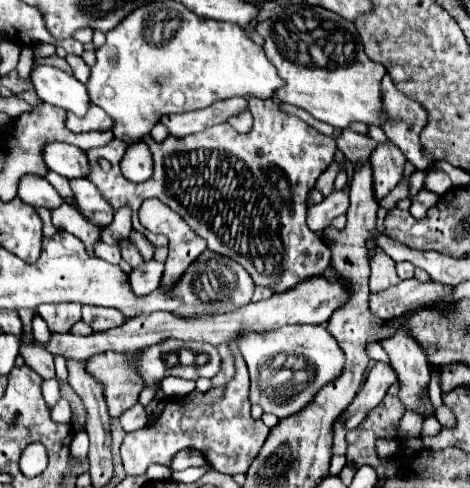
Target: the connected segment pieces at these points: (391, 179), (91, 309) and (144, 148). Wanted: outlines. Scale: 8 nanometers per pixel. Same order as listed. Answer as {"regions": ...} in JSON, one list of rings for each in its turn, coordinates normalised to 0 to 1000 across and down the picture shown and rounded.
{"regions":[[[[832,287],[798,299],[789,311],[789,340],[802,410],[811,410],[849,373],[849,365],[857,365],[862,332],[866,324],[857,324],[857,311]]],[[[177,627],[177,660],[198,672],[198,680],[219,680],[232,672],[249,672],[266,660],[253,635],[236,635],[223,627]]],[[[300,287],[270,299],[266,320],[257,324],[257,352],[274,373],[309,373],[326,357],[326,324],[317,299]]]]}

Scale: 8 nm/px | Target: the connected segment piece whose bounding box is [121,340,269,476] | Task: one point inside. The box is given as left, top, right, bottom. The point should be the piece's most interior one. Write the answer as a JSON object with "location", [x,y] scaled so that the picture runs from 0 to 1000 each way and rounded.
{"location":[464,867]}

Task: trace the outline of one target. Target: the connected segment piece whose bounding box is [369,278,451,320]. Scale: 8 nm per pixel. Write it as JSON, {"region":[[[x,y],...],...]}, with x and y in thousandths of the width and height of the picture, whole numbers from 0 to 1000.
{"region":[[[879,570],[845,586],[832,586],[823,594],[794,598],[785,607],[785,631],[789,631],[789,643],[798,643],[802,652],[828,656],[832,648],[849,648],[891,627],[926,627],[955,598],[960,590],[938,586],[930,578],[900,582]]]}

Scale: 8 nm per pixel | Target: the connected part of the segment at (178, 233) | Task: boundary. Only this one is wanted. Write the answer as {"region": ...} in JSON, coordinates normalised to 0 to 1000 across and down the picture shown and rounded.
{"region":[[[317,406],[313,414],[300,418],[300,459],[326,475],[326,480],[347,480],[360,488],[360,525],[351,533],[351,557],[347,557],[347,570],[343,570],[343,586],[372,586],[372,578],[389,566],[389,553],[398,553],[398,545],[406,545],[406,537],[440,508],[436,492],[423,488],[389,451],[377,434],[368,434],[360,422],[351,422],[347,414],[338,414],[334,406]]]}

